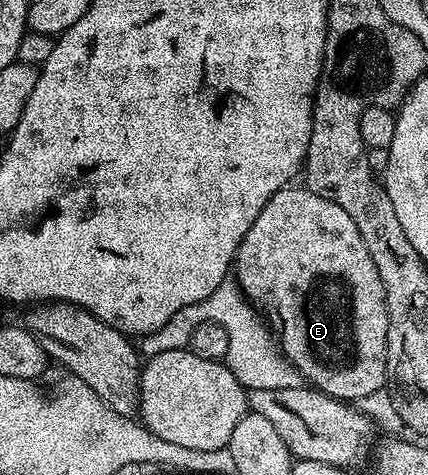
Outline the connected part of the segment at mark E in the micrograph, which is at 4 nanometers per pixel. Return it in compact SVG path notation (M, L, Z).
M288 186L282 188L257 214L257 222L249 226L249 234L241 242L239 252L235 256L233 265L234 275L237 277L237 283L243 293L254 300L259 294L265 294L265 298L273 299L271 310L274 315L279 315L279 332L277 338L281 343L281 351L286 356L288 363L292 364L303 376L304 381L310 387L324 392L327 396L332 396L335 400L346 400L348 402L358 402L366 395L373 394L374 391L381 391L385 388L387 382L387 339L389 338L389 314L387 313L387 303L385 302L385 286L381 282L381 274L377 274L377 266L370 257L370 252L365 241L361 238L361 233L357 230L356 222L349 218L349 214L341 208L337 202L329 201L323 198L321 194L311 191L306 186Z

